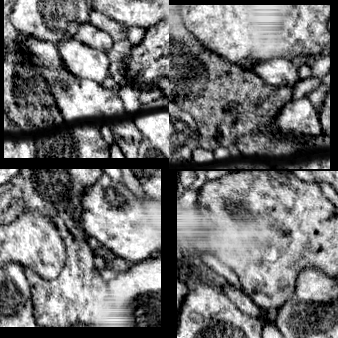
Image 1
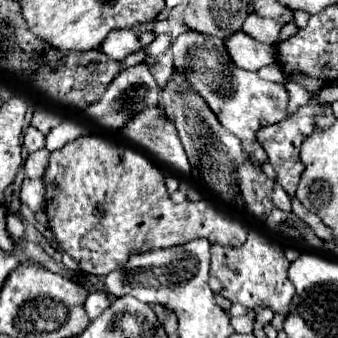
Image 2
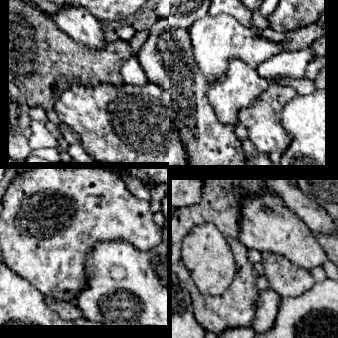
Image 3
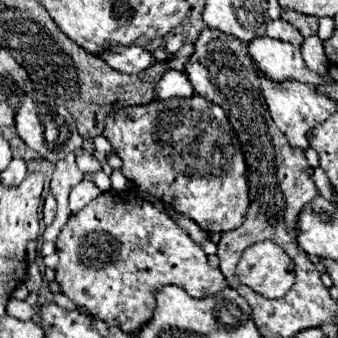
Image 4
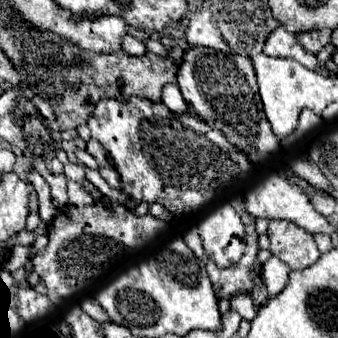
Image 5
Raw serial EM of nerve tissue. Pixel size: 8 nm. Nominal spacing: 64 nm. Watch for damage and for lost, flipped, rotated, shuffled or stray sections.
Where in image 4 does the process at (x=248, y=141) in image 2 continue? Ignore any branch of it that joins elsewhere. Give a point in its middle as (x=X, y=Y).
(x=295, y=107)

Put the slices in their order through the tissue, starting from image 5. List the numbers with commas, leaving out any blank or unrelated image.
5, 3, 4, 1, 2

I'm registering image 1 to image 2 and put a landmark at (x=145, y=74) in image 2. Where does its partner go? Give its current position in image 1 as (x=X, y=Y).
(x=309, y=109)

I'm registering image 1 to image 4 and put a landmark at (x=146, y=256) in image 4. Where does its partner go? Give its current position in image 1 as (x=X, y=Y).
(x=289, y=229)

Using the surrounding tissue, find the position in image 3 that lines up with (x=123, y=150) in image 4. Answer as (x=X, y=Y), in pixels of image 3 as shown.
(x=85, y=131)

